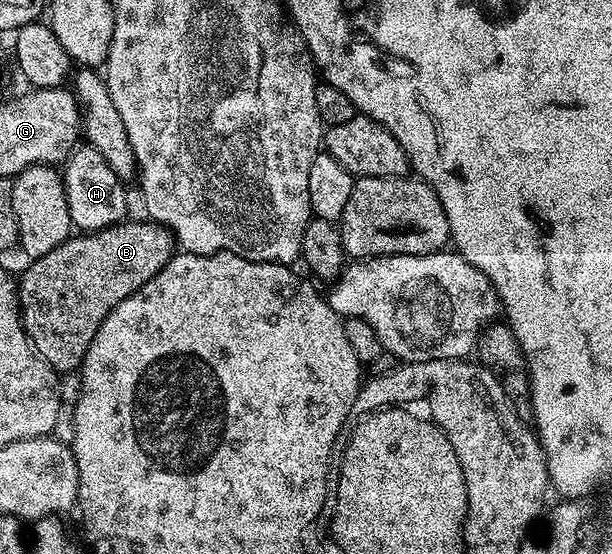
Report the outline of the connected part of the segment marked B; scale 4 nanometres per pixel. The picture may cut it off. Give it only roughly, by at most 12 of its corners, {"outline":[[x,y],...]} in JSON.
{"outline":[[160,223],[72,234],[17,279],[56,372],[171,260]]}

